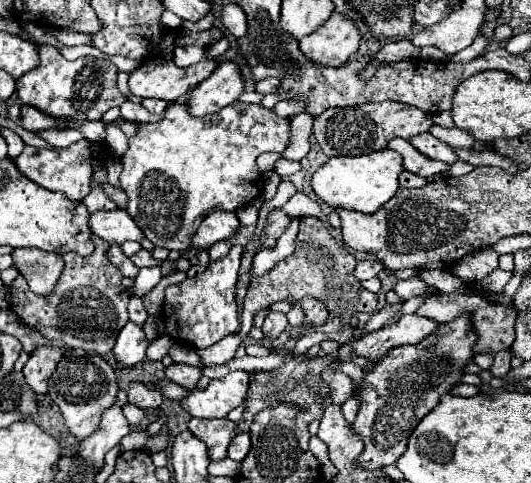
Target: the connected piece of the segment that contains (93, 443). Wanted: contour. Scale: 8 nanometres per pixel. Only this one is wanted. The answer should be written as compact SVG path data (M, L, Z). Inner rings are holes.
M120 390L117 393L117 401L115 405L111 405L103 417L101 417L101 425L97 427L97 433L91 433L87 439L83 439L81 445L81 457L85 461L93 461L97 463L97 467L103 463L105 453L115 447L127 433L129 433L129 423L123 415L123 407L127 405L127 393Z

